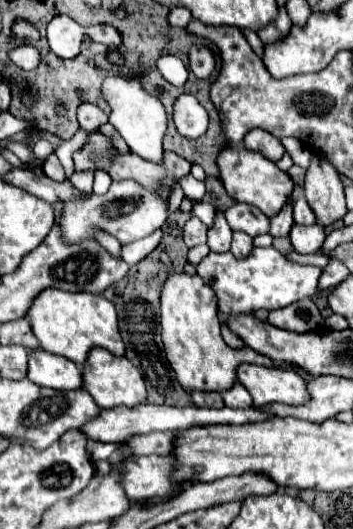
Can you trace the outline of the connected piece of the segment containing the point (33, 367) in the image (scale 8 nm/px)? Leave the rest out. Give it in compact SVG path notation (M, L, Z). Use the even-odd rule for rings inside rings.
M34 348L34 352L28 350L28 378L38 386L48 386L54 390L74 390L74 388L82 386L80 368L74 362L70 362L58 354L46 352L42 348Z

